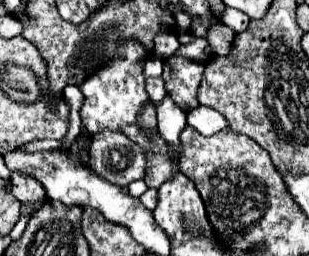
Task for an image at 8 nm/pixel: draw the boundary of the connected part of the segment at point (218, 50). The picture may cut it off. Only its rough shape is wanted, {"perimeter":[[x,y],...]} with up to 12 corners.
{"perimeter":[[224,24],[208,30],[212,54],[228,56],[234,42],[234,30]]}

